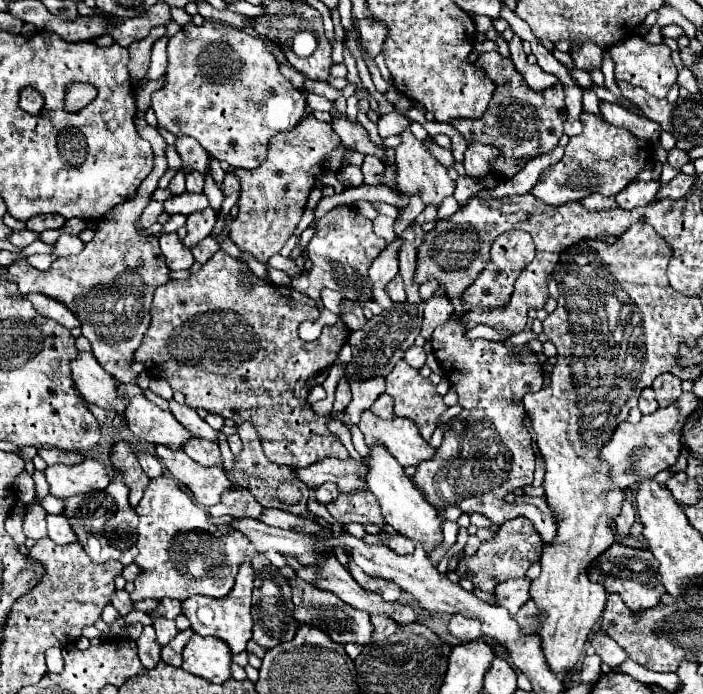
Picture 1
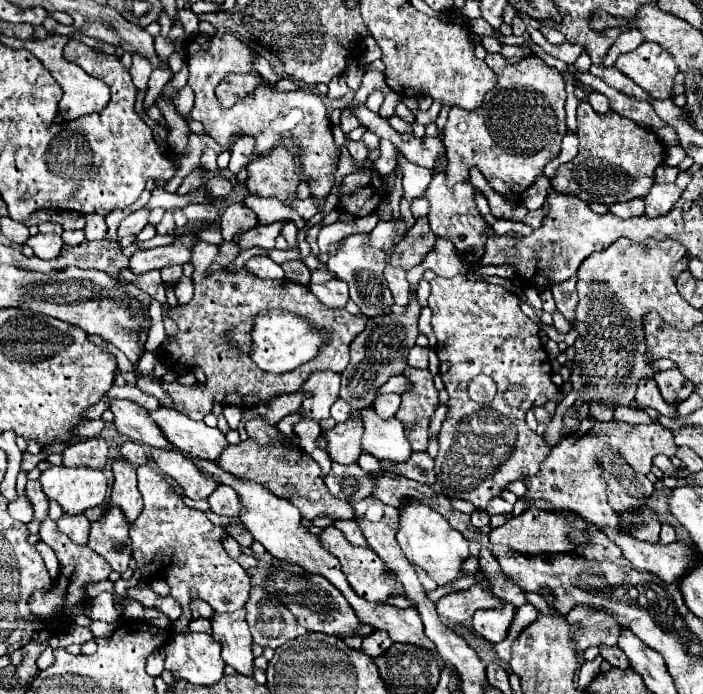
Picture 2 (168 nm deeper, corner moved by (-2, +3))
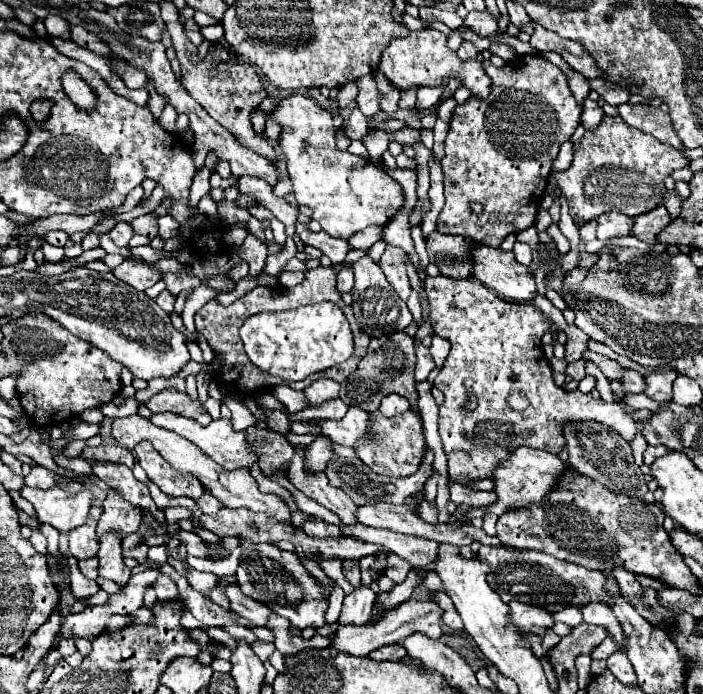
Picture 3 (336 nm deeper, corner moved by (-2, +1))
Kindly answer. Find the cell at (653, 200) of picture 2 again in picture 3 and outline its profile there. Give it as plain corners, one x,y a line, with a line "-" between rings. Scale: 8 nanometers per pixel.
661,204
655,210
649,210
649,212
645,212
645,214
641,214
641,216
635,218
631,236
639,238
645,244
655,244
653,242
655,234
659,234
669,222
671,222
671,216
669,216
667,208

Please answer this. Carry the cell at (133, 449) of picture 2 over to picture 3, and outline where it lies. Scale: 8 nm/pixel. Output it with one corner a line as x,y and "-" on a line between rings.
103,444
103,446
97,446
97,448
83,448
81,458
85,458
87,462
89,462
89,458
97,458
97,460
103,460
103,462
125,464
129,468
133,468
133,464
135,464
133,452
129,452
127,448
117,446
117,444

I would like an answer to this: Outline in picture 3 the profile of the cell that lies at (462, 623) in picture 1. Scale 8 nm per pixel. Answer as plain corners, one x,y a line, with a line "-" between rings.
509,602
509,618
515,624
517,630
521,630
521,634
525,632
535,632
535,634
543,634
543,630
553,626
553,618
549,612
545,612
543,608
531,606
531,604
523,604
523,602

